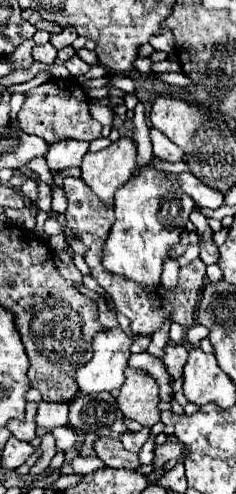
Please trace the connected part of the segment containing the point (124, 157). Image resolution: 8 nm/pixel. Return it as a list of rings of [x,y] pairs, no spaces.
[[[119,138],[105,150],[83,156],[81,178],[107,206],[113,206],[115,190],[137,170],[135,156],[135,142],[131,138]]]

